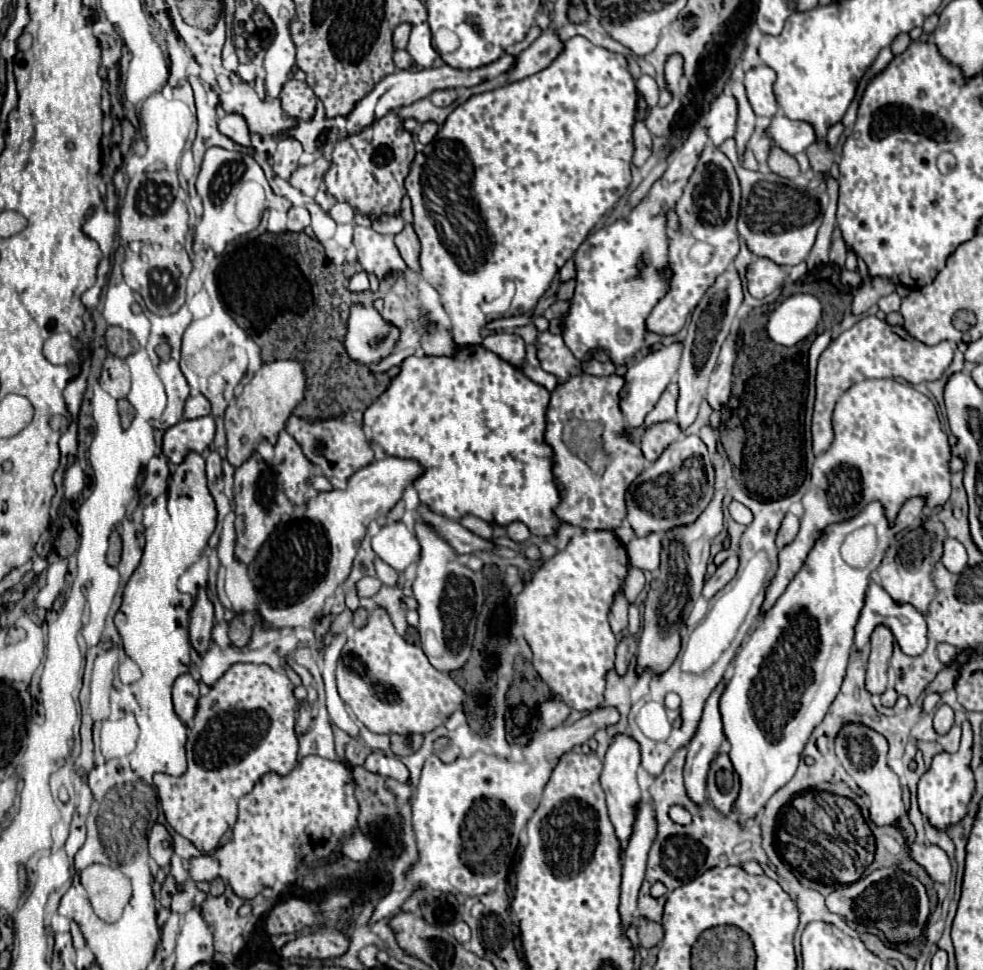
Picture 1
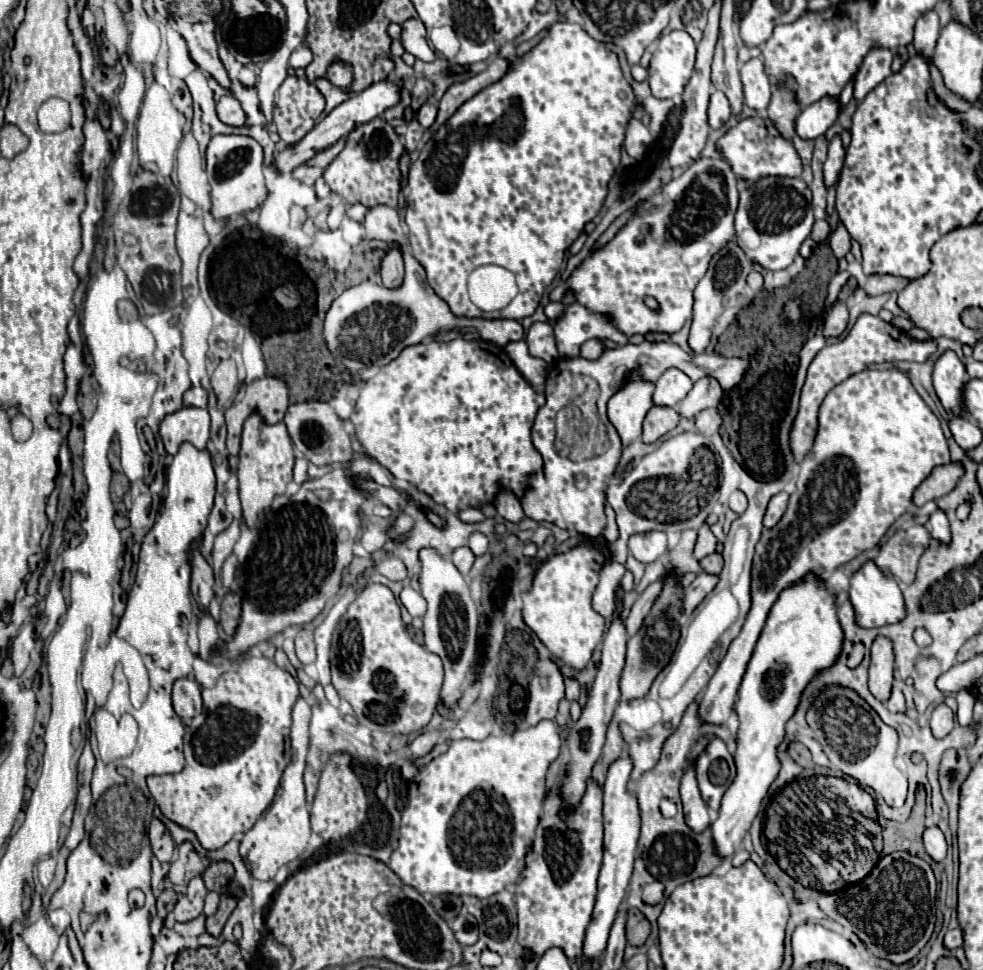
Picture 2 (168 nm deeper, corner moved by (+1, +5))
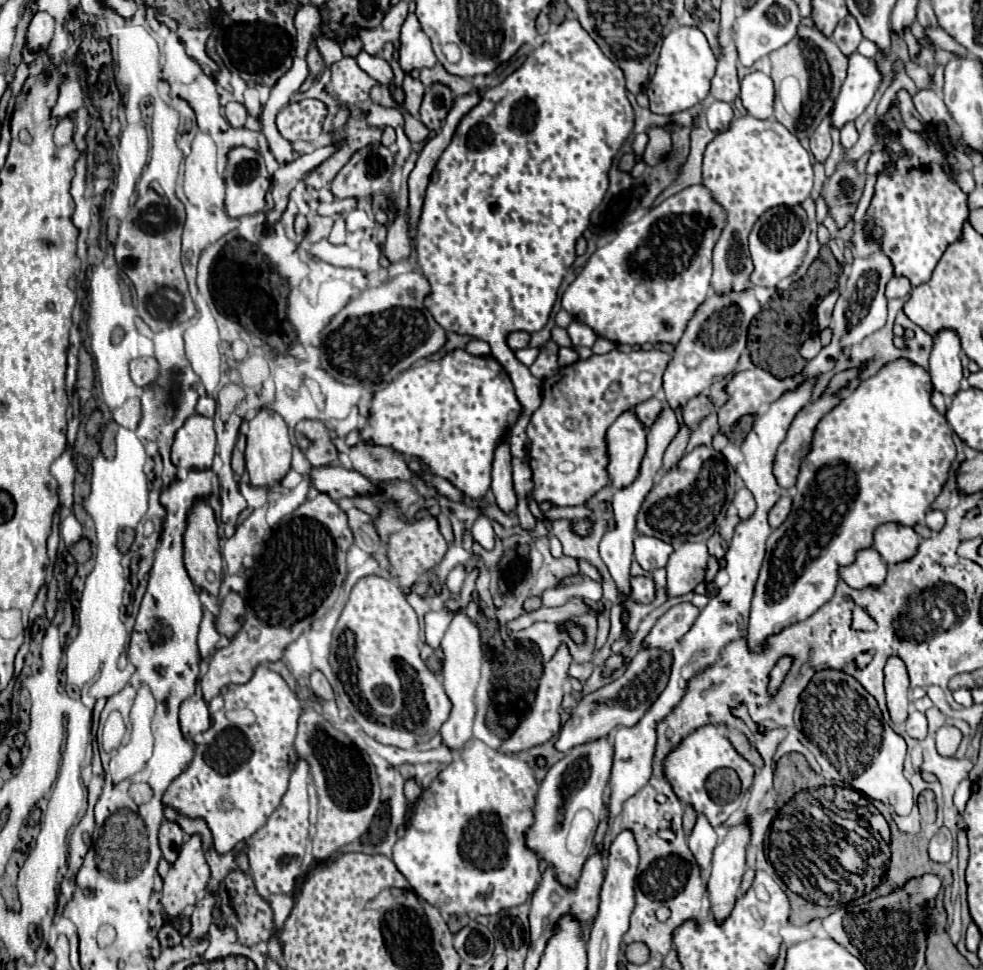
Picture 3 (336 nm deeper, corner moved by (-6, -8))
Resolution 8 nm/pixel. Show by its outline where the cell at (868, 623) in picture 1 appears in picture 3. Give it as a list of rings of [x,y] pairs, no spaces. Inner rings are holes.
[[[863,548],[857,552],[855,562],[839,568],[841,580],[845,580],[851,588],[863,588],[871,584],[883,582],[887,574],[887,564],[875,548]]]

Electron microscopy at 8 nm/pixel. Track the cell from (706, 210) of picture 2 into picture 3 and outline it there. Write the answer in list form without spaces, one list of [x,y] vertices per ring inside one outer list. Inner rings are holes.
[[[703,184],[689,186],[637,222],[625,224],[609,244],[597,248],[565,290],[561,304],[575,320],[611,342],[675,344],[699,302],[707,298],[713,270],[711,250],[719,230],[723,230],[723,210],[711,202]]]

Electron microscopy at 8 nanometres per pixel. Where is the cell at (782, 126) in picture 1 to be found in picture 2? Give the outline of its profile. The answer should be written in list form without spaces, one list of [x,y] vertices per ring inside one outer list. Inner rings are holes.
[[[824,97],[824,101],[816,101],[798,113],[794,121],[796,135],[800,139],[818,139],[828,131],[838,115],[838,101],[828,101],[828,97]]]

